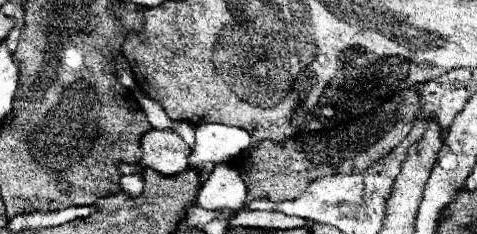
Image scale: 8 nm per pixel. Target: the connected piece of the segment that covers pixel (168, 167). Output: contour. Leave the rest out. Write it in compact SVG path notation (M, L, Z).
M148 130L142 136L142 160L146 168L152 168L164 176L180 174L188 168L190 146L172 130Z

